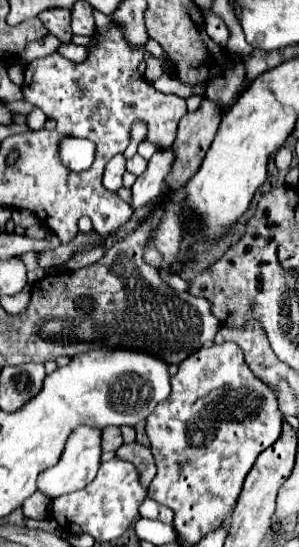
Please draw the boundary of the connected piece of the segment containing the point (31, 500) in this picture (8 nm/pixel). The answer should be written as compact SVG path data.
M34 493L24 501L22 511L28 519L46 519L50 513L50 501L42 493Z

